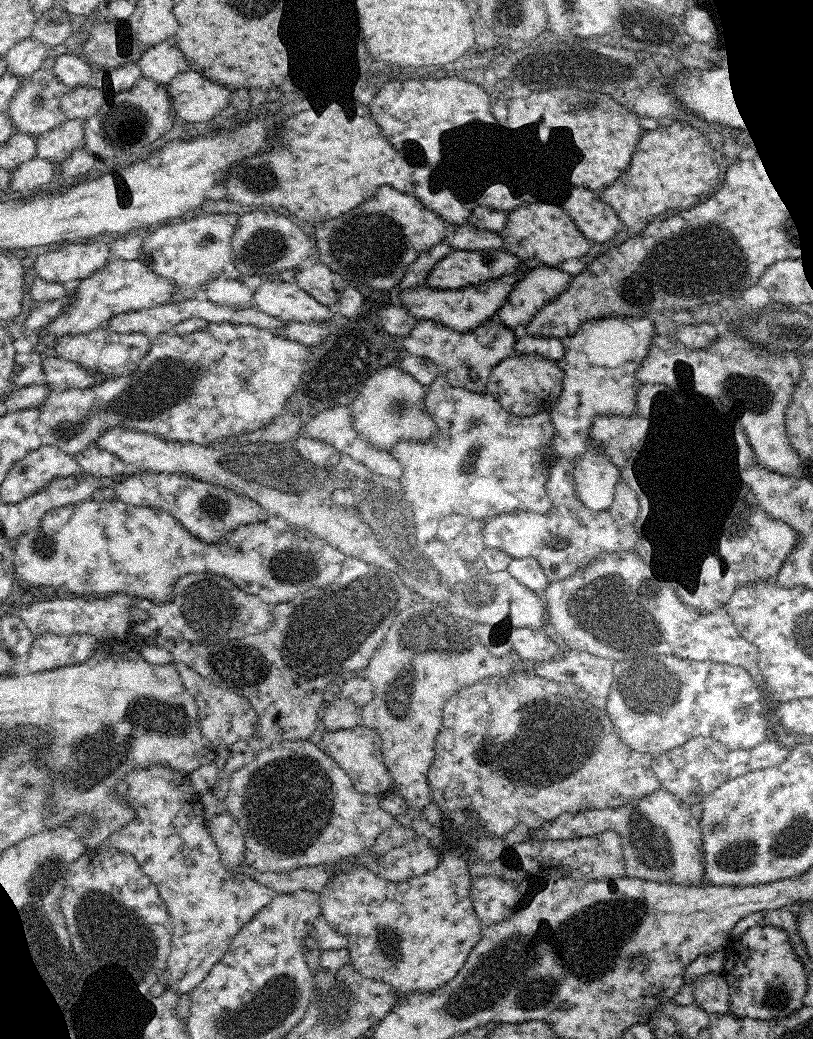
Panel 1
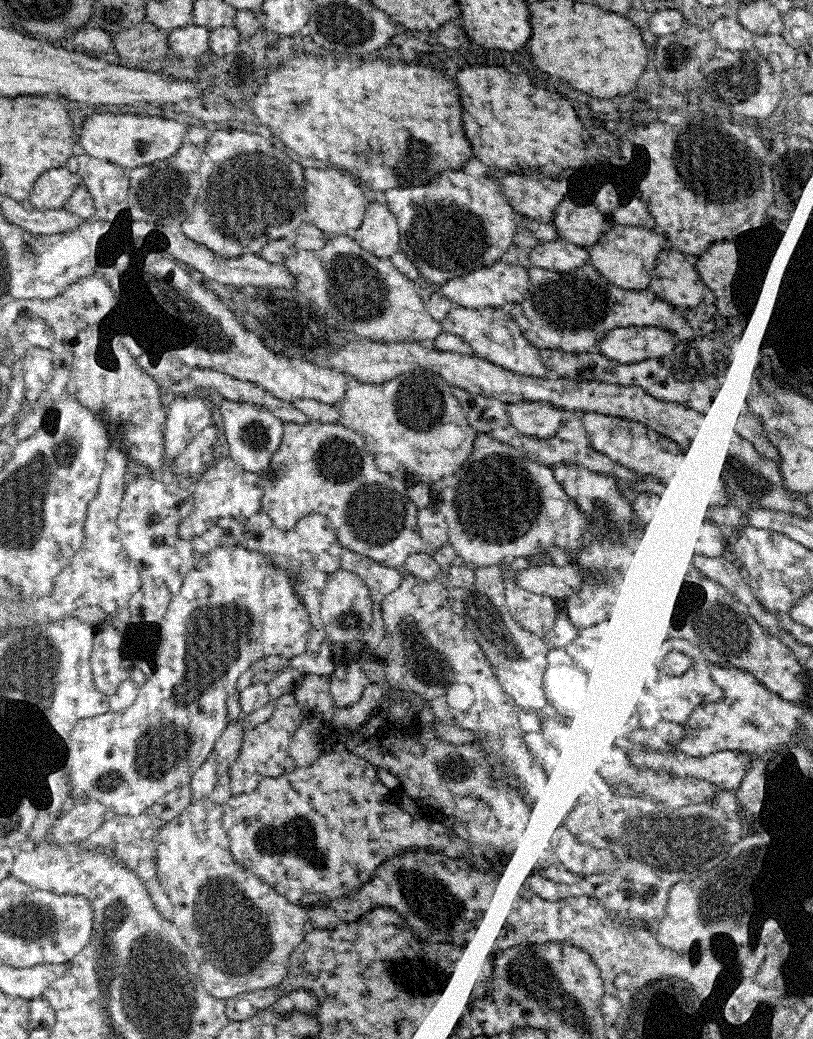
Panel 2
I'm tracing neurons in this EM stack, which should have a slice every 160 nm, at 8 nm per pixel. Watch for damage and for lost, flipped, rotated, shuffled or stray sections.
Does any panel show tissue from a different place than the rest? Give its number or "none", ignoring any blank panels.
none

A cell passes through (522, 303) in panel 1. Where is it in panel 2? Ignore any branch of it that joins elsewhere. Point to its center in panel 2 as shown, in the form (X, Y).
(626, 345)

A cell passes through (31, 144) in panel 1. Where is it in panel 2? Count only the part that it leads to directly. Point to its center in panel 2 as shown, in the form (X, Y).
(172, 11)

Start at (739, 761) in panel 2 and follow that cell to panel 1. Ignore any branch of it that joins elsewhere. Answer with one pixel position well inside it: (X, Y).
(657, 703)

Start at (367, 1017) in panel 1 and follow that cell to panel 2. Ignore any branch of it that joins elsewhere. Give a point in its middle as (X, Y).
(26, 984)

